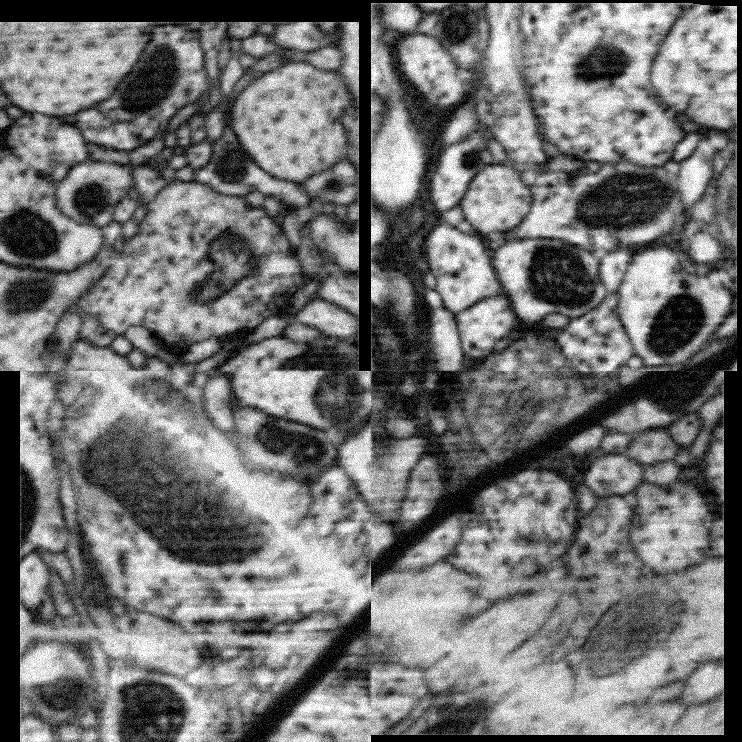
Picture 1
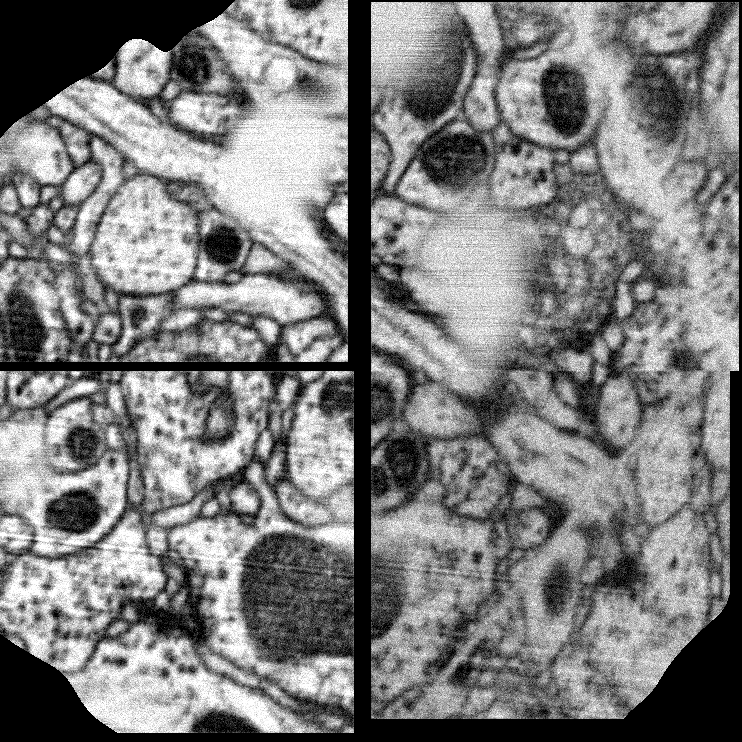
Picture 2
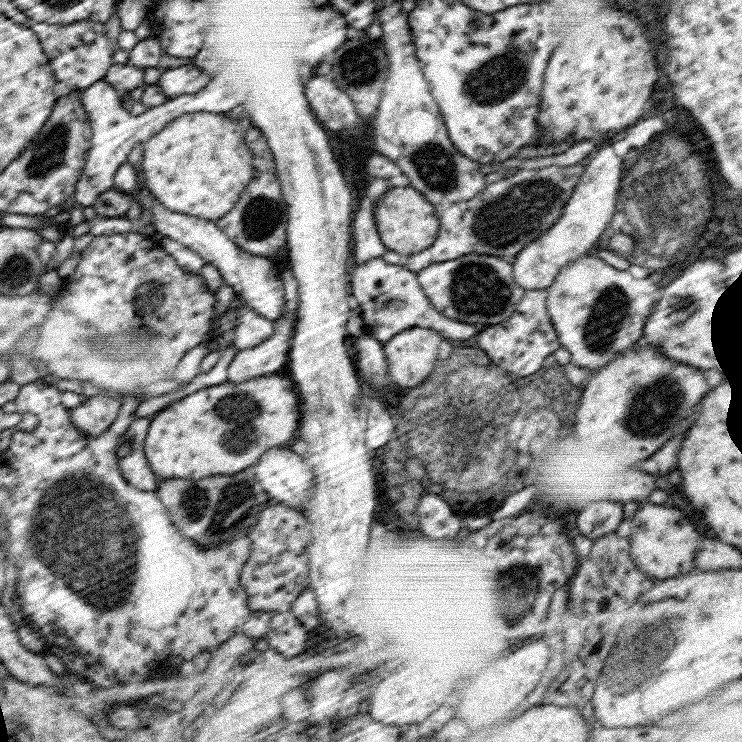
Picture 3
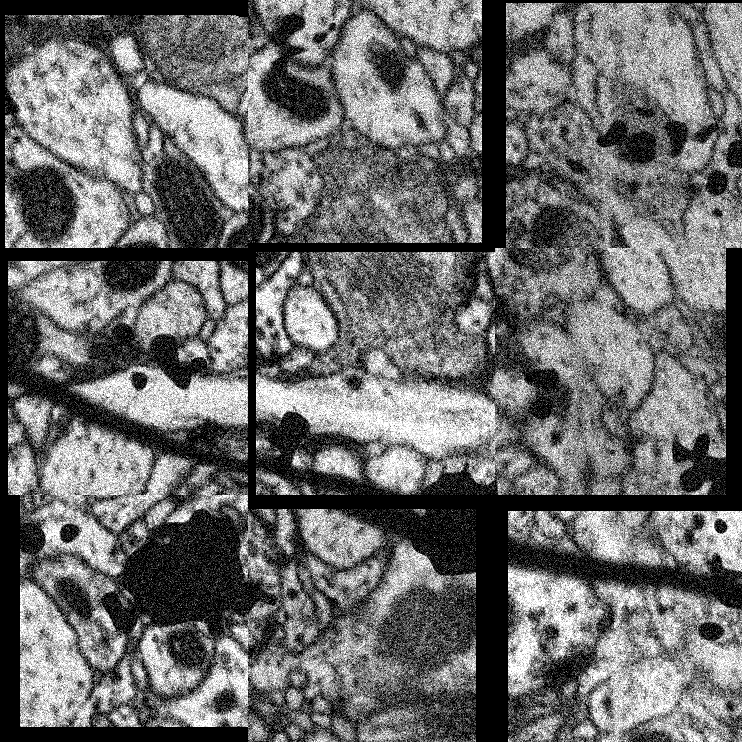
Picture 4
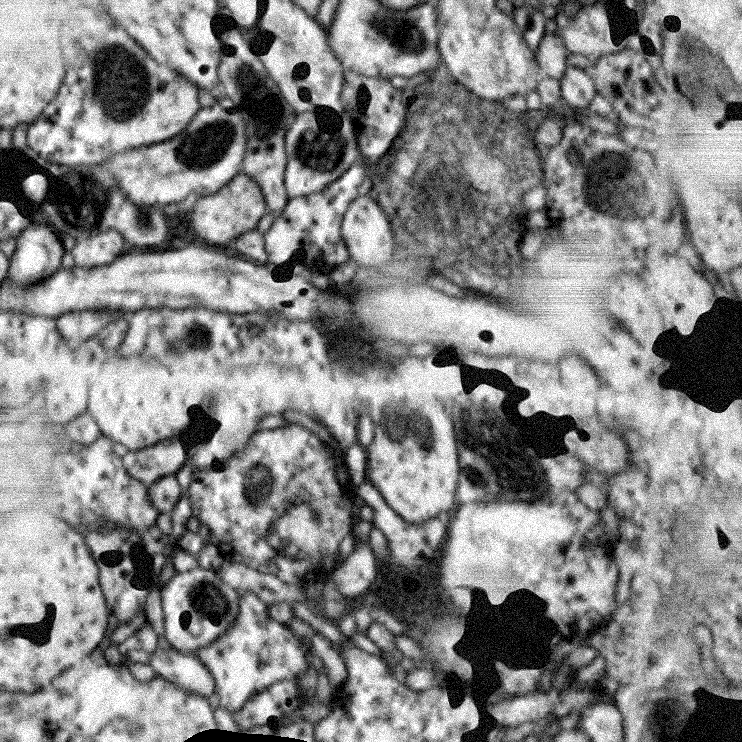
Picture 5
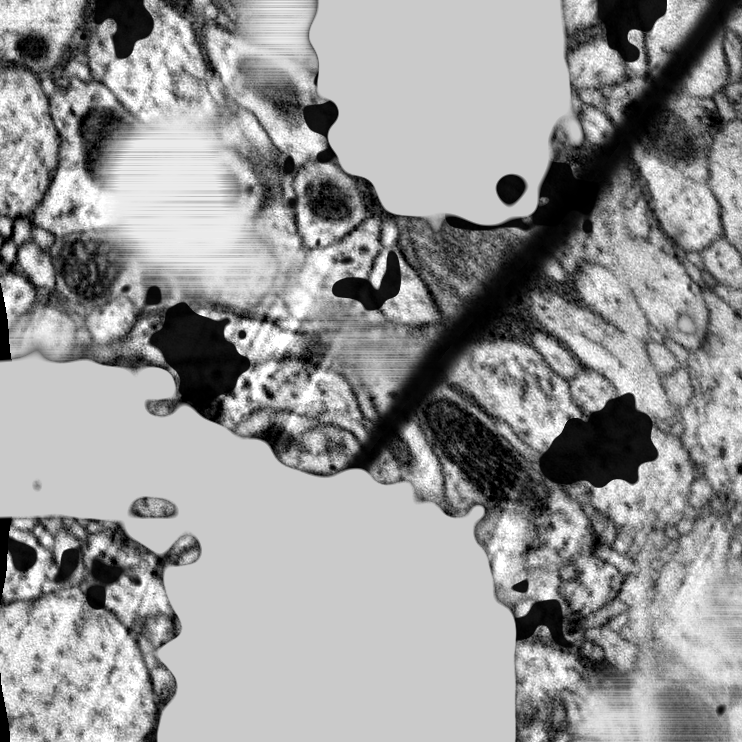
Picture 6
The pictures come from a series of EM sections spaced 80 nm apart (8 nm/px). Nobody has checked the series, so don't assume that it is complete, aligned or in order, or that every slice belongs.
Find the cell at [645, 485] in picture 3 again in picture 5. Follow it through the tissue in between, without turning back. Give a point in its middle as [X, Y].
[551, 59]

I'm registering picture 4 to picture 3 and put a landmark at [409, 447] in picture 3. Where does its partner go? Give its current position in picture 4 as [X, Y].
[399, 335]

